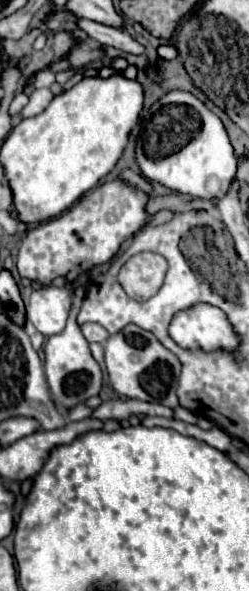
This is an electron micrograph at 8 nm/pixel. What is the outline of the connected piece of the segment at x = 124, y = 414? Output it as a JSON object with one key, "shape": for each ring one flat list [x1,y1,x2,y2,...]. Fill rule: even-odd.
{"shape":[[112,398,102,402,90,418,96,420,108,420,108,418,116,418,116,420,128,420,132,414,136,416,164,416,170,418,172,410,168,406,162,404,154,404,154,402,142,402,142,400,134,400,134,398]]}

